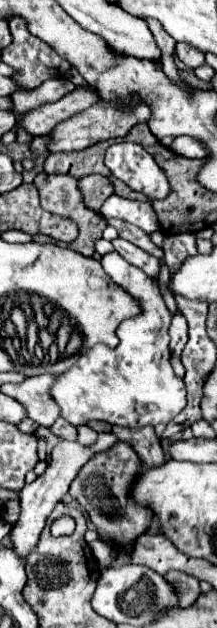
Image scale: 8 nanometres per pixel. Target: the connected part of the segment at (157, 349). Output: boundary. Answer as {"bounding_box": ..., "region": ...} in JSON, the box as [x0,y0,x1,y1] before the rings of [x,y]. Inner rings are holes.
{"bounding_box":[51,251,187,427],"region":[[[111,251],[103,255],[101,265],[115,283],[125,287],[127,293],[141,301],[143,313],[125,319],[119,325],[117,337],[121,341],[115,349],[96,344],[69,371],[57,377],[55,385],[51,387],[51,395],[59,403],[61,415],[71,425],[81,425],[91,419],[121,427],[155,427],[159,423],[169,423],[187,403],[185,385],[175,377],[169,363],[171,351],[167,329],[171,323],[171,313],[167,311],[155,281],[141,273],[141,269],[129,265],[119,253]]]}

